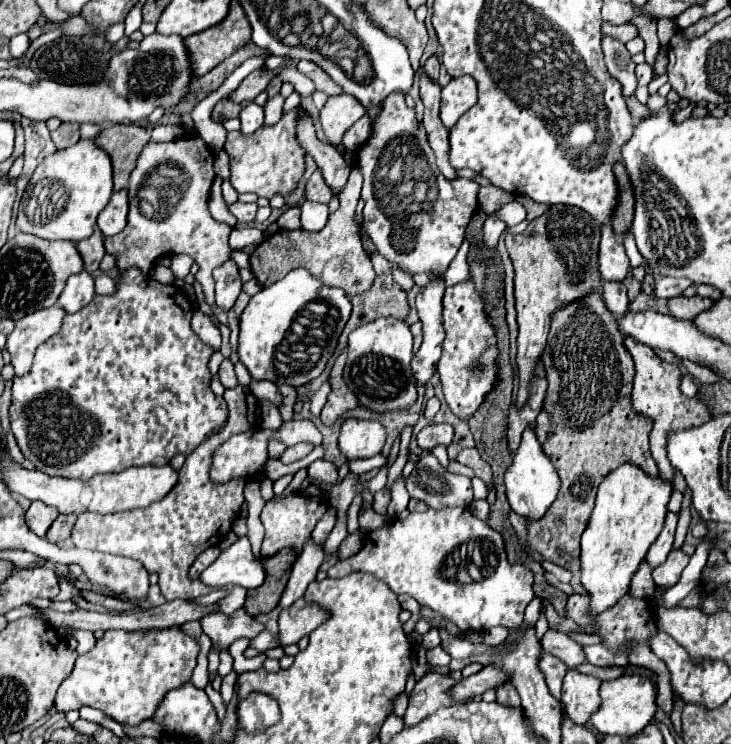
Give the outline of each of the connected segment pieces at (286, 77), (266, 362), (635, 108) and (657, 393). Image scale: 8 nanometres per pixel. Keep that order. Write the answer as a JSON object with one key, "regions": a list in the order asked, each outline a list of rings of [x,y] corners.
{"regions":[[[[296,67],[284,69],[284,71],[280,73],[280,79],[282,79],[282,81],[290,81],[290,83],[294,85],[294,89],[296,89],[302,97],[312,95],[312,93],[316,91],[316,87],[314,87],[312,79],[308,79],[308,77],[306,77],[304,73],[300,73]]],[[[294,269],[294,271],[290,271],[286,277],[282,277],[280,281],[276,281],[274,285],[270,285],[270,287],[264,287],[260,293],[256,293],[252,299],[250,299],[250,303],[248,303],[248,307],[244,309],[244,313],[242,313],[242,317],[240,317],[240,337],[238,337],[238,341],[240,341],[240,345],[238,345],[238,355],[240,355],[240,361],[246,365],[246,369],[250,371],[250,375],[252,375],[252,379],[266,379],[266,381],[272,381],[272,383],[288,383],[288,385],[294,385],[294,387],[298,387],[298,385],[304,385],[304,383],[308,383],[308,381],[312,381],[314,377],[318,377],[320,373],[322,373],[322,369],[324,369],[324,363],[318,363],[318,371],[300,371],[300,373],[292,373],[292,375],[282,375],[282,371],[278,369],[278,361],[276,361],[276,357],[274,357],[274,353],[276,353],[276,347],[278,347],[278,343],[284,339],[284,335],[286,335],[286,331],[290,329],[290,325],[292,325],[292,321],[298,317],[298,313],[310,303],[310,301],[320,301],[320,303],[328,303],[328,305],[332,305],[332,307],[336,307],[338,311],[340,311],[340,327],[338,327],[338,331],[342,329],[342,325],[348,321],[348,315],[350,315],[350,311],[352,311],[352,305],[350,305],[350,299],[346,297],[346,293],[342,291],[342,289],[338,289],[338,287],[328,287],[328,285],[324,285],[324,283],[320,283],[320,279],[316,279],[312,273],[308,273],[308,271],[304,271],[304,269]]],[[[634,95],[626,99],[626,104],[632,115],[634,126],[653,113],[645,105],[641,104]]],[[[624,337],[624,347],[628,349],[628,353],[632,355],[632,359],[636,363],[632,405],[638,413],[654,419],[654,429],[650,433],[650,455],[660,469],[660,477],[668,483],[674,483],[674,467],[670,465],[670,461],[666,457],[666,435],[670,429],[690,429],[690,427],[704,425],[712,417],[710,409],[702,401],[698,401],[696,397],[688,399],[680,393],[678,385],[680,385],[682,373],[680,373],[678,365],[662,361],[648,345],[636,343],[632,337]]]]}

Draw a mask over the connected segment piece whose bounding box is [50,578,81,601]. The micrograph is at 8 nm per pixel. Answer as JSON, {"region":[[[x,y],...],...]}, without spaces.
{"region":[[[63,578],[59,579],[59,587],[60,593],[52,597],[50,601],[66,601],[71,600],[74,596],[81,596],[80,590]]]}

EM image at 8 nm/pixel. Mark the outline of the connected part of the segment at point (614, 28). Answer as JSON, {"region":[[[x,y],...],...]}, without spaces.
{"region":[[[603,21],[601,25],[601,31],[603,35],[610,35],[613,38],[622,41],[623,43],[627,43],[639,35],[638,29],[636,29],[636,26],[632,23],[612,25],[608,22]]]}

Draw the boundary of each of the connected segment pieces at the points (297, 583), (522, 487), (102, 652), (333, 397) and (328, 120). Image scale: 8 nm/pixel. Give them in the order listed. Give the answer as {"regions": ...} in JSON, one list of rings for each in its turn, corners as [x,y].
{"regions":[[[[312,537],[306,541],[306,545],[302,547],[302,553],[298,555],[298,561],[294,563],[294,569],[291,571],[290,581],[282,593],[282,599],[279,606],[285,609],[288,605],[292,605],[296,599],[300,599],[306,591],[306,587],[314,581],[320,563],[324,561],[324,551],[322,545],[314,543]]],[[[532,429],[524,431],[520,449],[516,451],[516,455],[512,455],[512,465],[506,469],[504,483],[506,483],[506,497],[510,503],[510,509],[524,519],[534,521],[544,517],[548,507],[556,501],[556,495],[560,489],[560,477],[552,467],[552,461],[544,455]]],[[[180,627],[150,631],[108,629],[92,651],[76,659],[74,671],[56,693],[54,707],[58,713],[66,713],[88,705],[104,711],[120,725],[136,727],[156,713],[160,699],[164,699],[168,691],[190,681],[198,651],[198,641]]],[[[348,347],[338,355],[338,359],[336,359],[332,371],[330,371],[330,377],[328,377],[328,383],[330,383],[332,391],[328,395],[328,401],[322,409],[322,413],[320,413],[320,421],[328,427],[334,425],[336,421],[344,419],[346,411],[360,407],[356,395],[348,389],[348,385],[342,379],[342,369],[346,365],[346,355],[348,355]]],[[[344,93],[344,95],[328,97],[328,103],[320,111],[320,123],[322,123],[326,137],[332,143],[340,143],[344,131],[352,123],[356,123],[364,113],[366,113],[366,109],[360,105],[360,101],[348,93]]]]}

